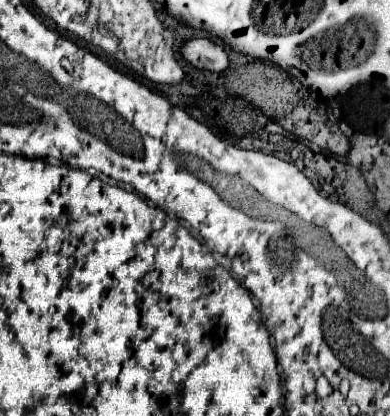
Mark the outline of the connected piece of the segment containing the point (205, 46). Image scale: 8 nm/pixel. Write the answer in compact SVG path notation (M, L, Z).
M189 39L187 43L181 45L181 55L193 67L215 71L215 73L225 71L229 65L229 59L223 47L215 45L209 39Z

